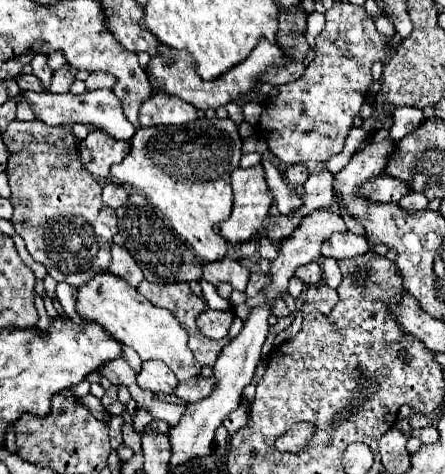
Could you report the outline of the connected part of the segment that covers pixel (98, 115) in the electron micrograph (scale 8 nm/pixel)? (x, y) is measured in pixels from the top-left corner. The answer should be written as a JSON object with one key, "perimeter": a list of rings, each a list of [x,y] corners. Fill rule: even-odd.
{"perimeter":[[[93,89],[83,95],[55,95],[49,91],[33,93],[33,91],[21,91],[17,95],[19,101],[27,101],[35,113],[35,119],[45,123],[45,125],[61,125],[61,127],[73,127],[75,123],[91,123],[97,125],[103,133],[115,137],[115,139],[125,139],[129,141],[135,135],[135,127],[125,119],[123,109],[119,99],[113,95],[111,89]]]}

